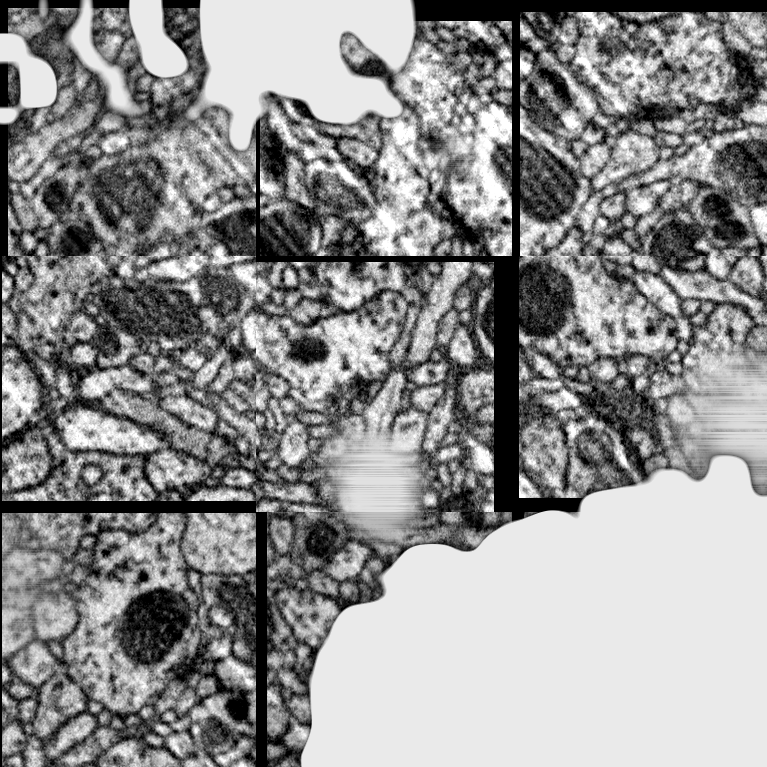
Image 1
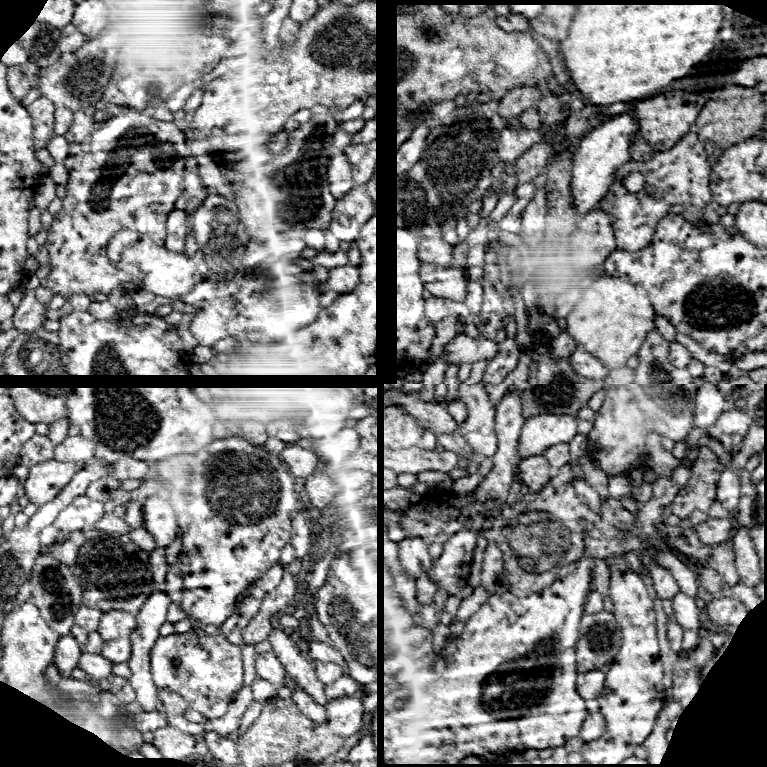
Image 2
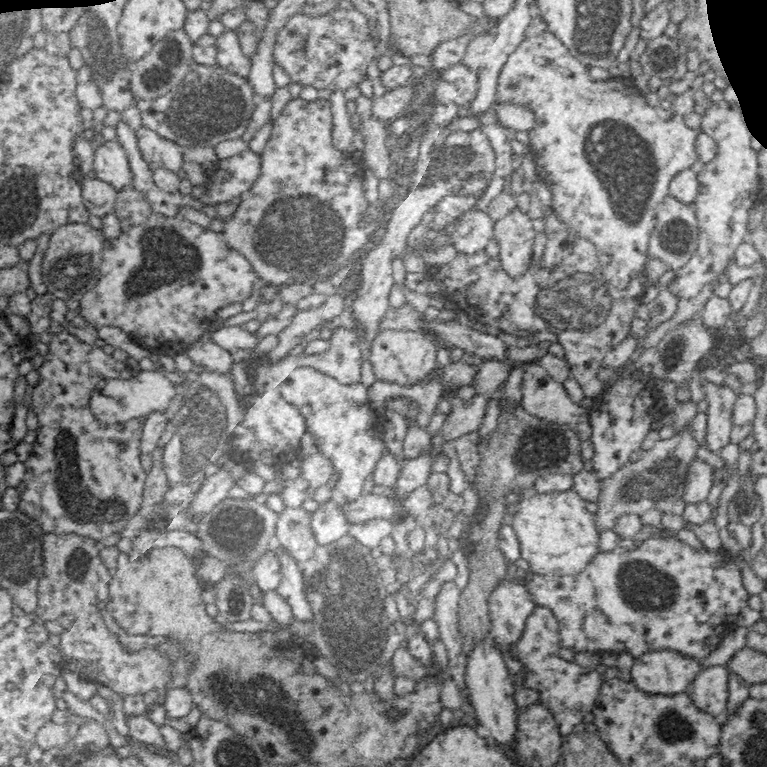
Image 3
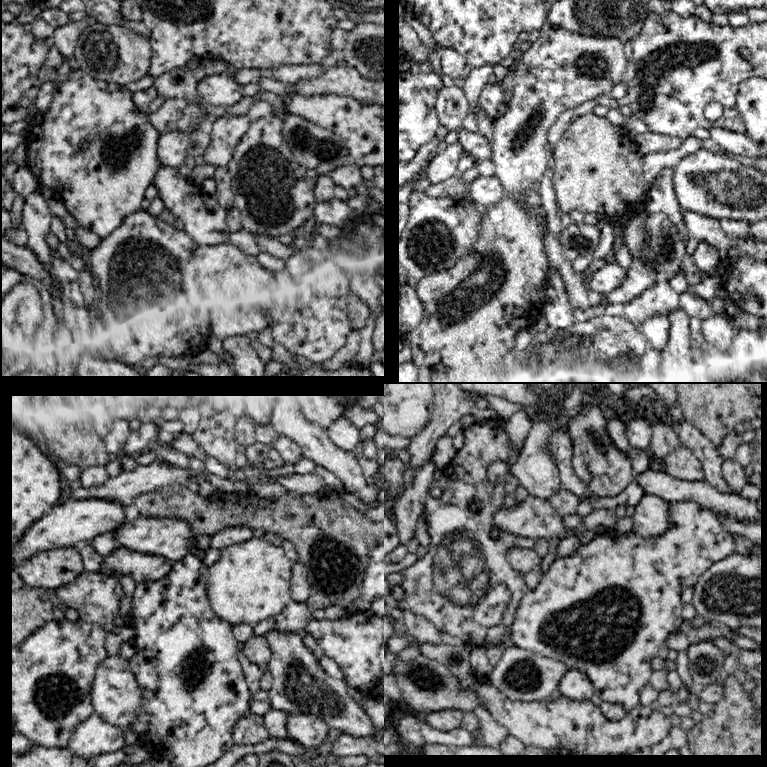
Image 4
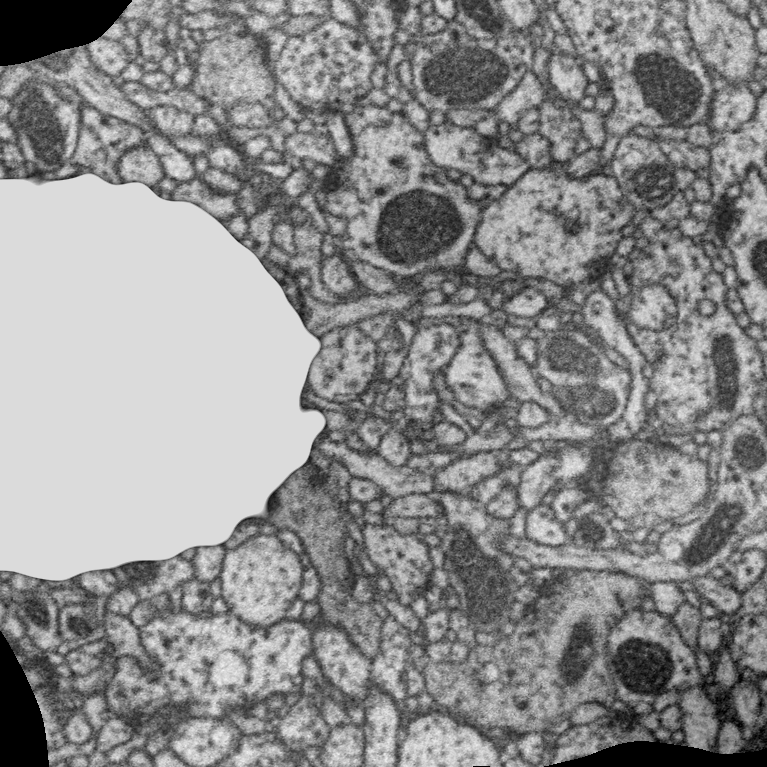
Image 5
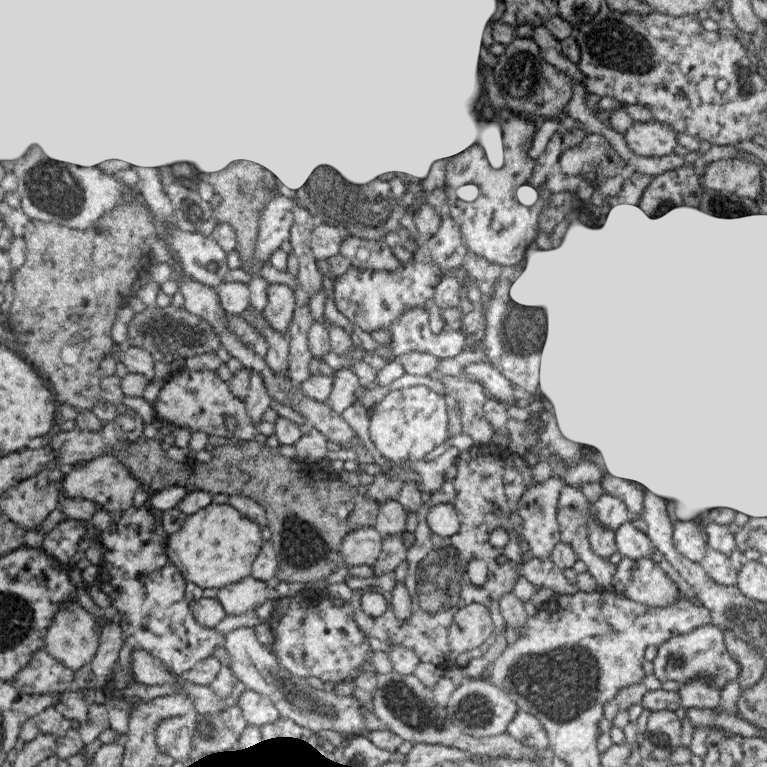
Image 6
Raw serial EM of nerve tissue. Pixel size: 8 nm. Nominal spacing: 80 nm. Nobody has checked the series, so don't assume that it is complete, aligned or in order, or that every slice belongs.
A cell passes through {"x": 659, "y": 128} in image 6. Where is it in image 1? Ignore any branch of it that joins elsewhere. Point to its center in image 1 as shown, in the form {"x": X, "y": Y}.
{"x": 631, "y": 153}

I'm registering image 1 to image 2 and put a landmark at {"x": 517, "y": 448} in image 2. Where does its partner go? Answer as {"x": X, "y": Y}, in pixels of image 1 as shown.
{"x": 387, "y": 541}

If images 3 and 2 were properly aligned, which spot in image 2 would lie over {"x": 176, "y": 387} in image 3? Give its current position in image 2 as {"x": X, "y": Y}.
{"x": 181, "y": 287}

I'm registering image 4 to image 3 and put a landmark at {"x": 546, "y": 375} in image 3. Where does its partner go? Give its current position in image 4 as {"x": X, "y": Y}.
{"x": 390, "y": 545}

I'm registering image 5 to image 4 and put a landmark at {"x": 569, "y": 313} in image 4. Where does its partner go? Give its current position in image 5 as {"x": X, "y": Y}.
{"x": 527, "y": 564}

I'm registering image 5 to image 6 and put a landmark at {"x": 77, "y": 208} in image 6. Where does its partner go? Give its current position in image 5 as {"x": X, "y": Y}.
{"x": 618, "y": 646}

